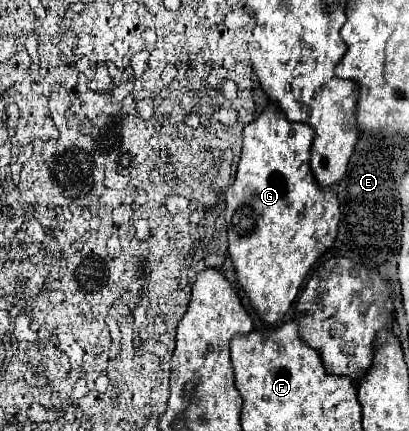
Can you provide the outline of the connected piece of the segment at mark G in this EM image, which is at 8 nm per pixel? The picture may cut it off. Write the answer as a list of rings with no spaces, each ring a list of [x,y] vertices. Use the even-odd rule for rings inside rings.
[[[269,105],[255,121],[243,129],[243,151],[235,183],[225,193],[225,219],[229,235],[229,255],[235,267],[237,283],[249,297],[251,307],[267,325],[279,325],[293,305],[301,283],[313,263],[333,245],[339,227],[339,199],[331,189],[321,189],[309,169],[309,147],[313,129],[303,123],[291,123],[285,115]]]

